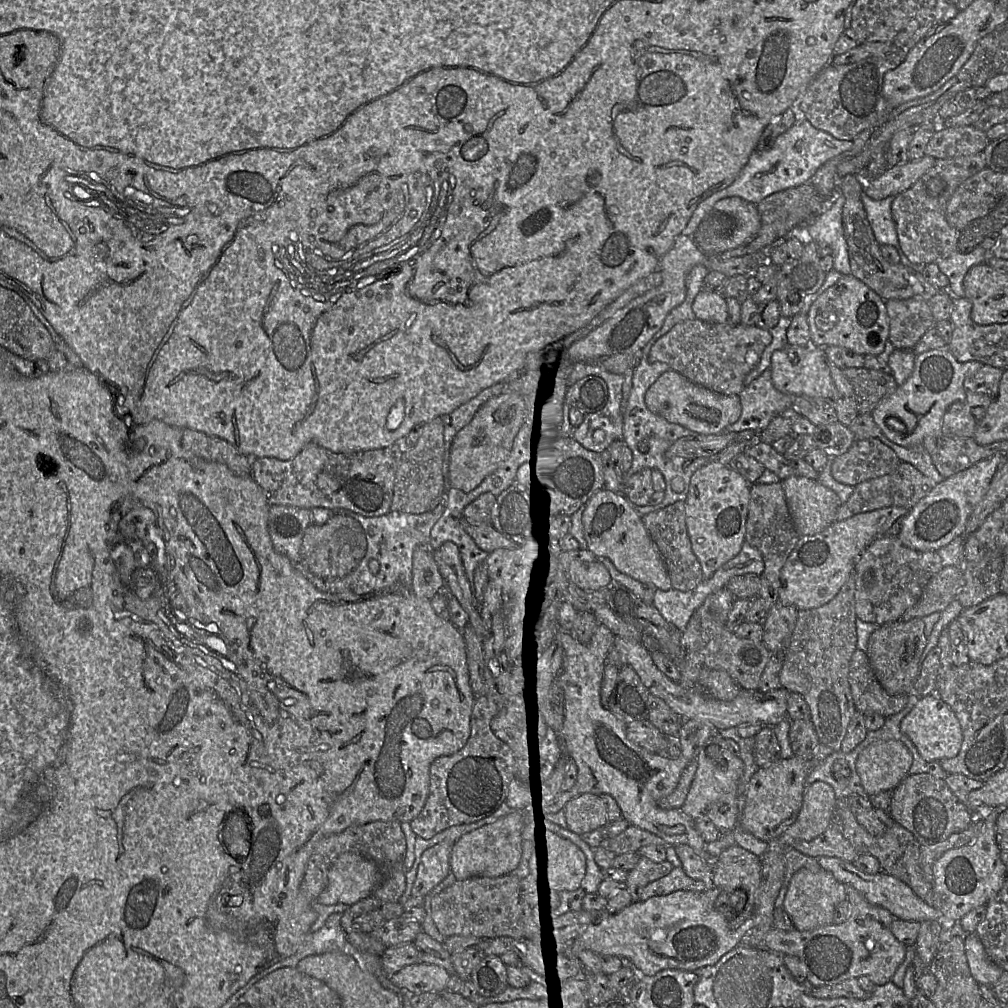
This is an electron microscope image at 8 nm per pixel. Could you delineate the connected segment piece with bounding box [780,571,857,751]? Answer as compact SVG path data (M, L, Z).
M853 571L831 600L818 607L798 610L794 630L782 653L781 687L789 692L796 692L805 699L819 742L829 746L833 751L841 750L842 740L856 711L848 682L850 659L857 648L855 586L856 577Z

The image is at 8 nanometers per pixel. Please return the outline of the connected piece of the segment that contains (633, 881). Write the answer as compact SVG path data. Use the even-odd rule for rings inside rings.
M640 857L635 868L628 872L625 883L632 902L638 902L648 884L668 875L673 868L673 865L668 861L655 863L646 857Z

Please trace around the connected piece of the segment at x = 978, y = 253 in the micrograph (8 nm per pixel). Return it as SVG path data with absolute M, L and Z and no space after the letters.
M981 245L968 253L956 251L947 259L935 261L940 271L949 279L948 291L953 298L964 297L963 280L966 273L978 264L985 262L989 255Z

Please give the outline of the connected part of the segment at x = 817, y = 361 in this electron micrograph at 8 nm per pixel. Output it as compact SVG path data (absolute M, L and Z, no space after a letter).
M787 344L772 353L770 370L775 388L790 395L835 398L836 387L823 348Z

